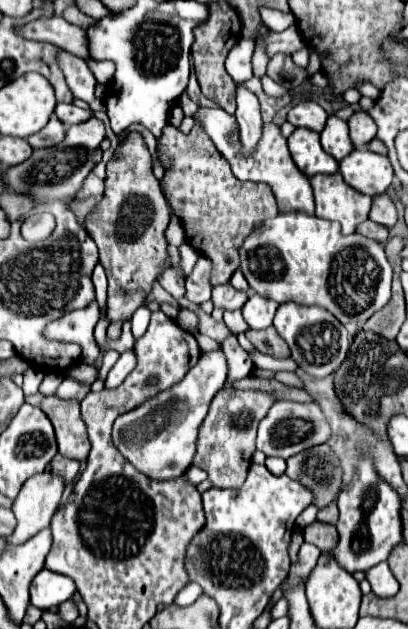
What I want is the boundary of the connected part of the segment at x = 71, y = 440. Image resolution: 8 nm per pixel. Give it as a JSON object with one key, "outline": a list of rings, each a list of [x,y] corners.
{"outline":[[[34,394],[26,396],[28,404],[42,408],[56,430],[58,452],[72,460],[86,460],[90,452],[90,440],[86,434],[86,424],[80,416],[80,402],[60,400],[58,396]]]}

